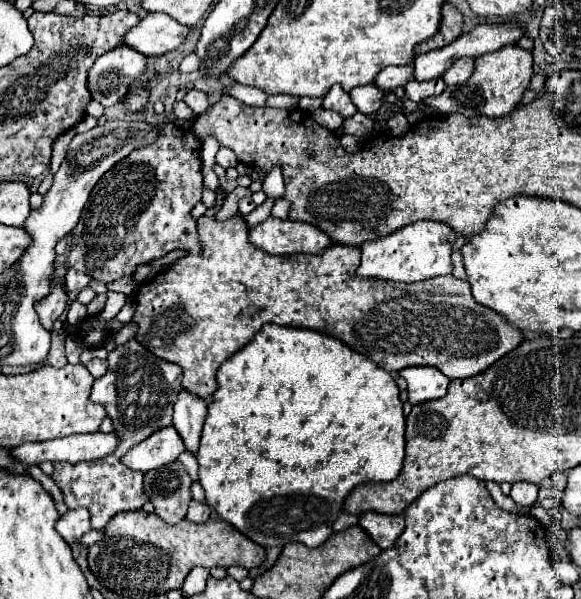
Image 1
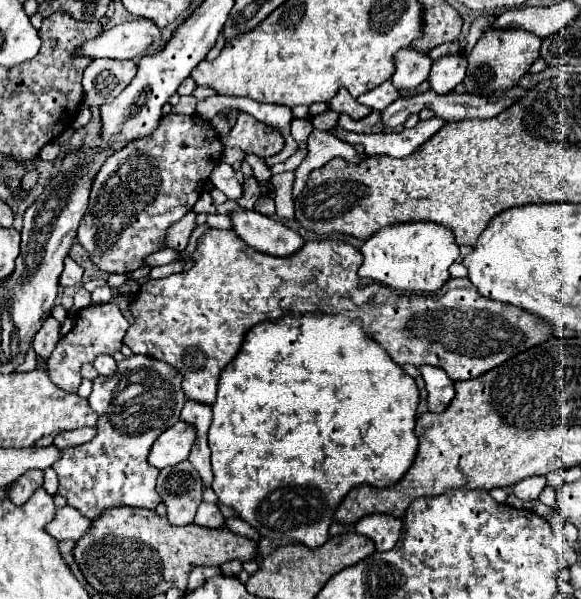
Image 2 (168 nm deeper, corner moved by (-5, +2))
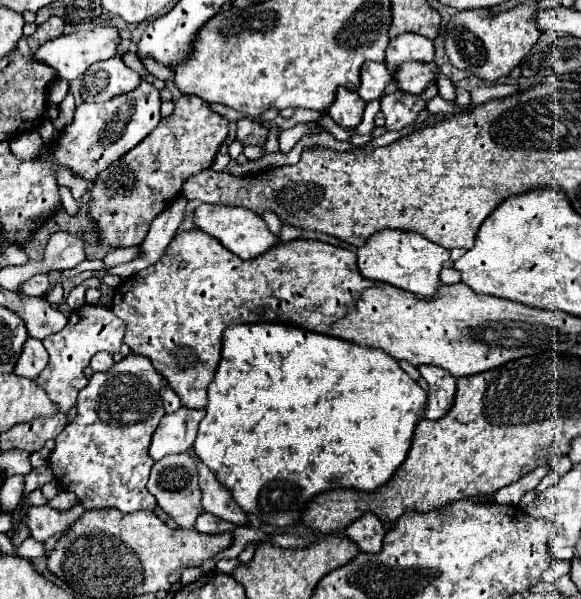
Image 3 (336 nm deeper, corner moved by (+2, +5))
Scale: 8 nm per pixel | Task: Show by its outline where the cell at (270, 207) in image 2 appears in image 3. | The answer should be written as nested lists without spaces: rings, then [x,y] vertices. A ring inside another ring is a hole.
[[[266,210],[263,213],[262,217],[265,223],[267,224],[269,230],[280,238],[280,229],[282,226],[282,221],[278,218],[278,216],[275,213]]]

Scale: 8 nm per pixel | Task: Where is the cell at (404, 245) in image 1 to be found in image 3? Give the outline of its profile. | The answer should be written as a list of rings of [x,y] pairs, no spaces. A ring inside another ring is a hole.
[[[381,229],[373,233],[363,247],[357,249],[357,265],[365,279],[383,281],[421,297],[433,297],[437,293],[437,287],[441,285],[439,273],[443,263],[449,259],[449,253],[449,249],[425,239],[419,233],[401,229]]]

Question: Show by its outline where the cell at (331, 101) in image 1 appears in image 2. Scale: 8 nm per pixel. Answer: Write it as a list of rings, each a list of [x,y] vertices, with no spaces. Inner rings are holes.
[[[340,88],[340,92],[330,100],[330,110],[338,112],[338,114],[348,114],[354,120],[360,120],[370,114],[370,108],[362,106],[356,98],[352,98],[346,88]]]

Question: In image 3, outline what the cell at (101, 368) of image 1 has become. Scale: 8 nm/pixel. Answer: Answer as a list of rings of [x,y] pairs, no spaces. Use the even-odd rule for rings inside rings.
[[[101,351],[101,353],[95,353],[93,355],[93,359],[91,359],[91,363],[89,363],[89,367],[93,369],[93,371],[107,371],[107,369],[111,369],[111,365],[113,365],[115,361],[113,361],[113,357],[109,355],[109,353],[105,353],[105,351]]]

